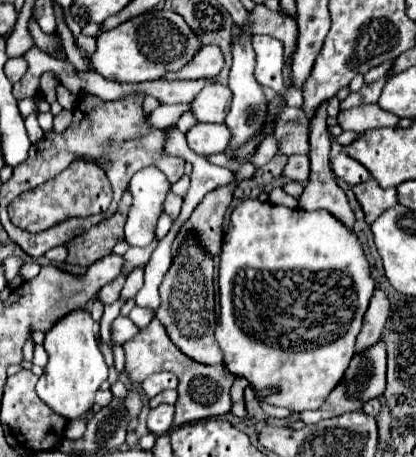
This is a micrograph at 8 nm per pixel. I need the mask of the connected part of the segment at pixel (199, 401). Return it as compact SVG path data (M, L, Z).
M155 318L147 328L143 328L133 340L123 344L125 348L125 370L129 372L133 384L141 384L147 376L155 374L155 372L173 372L179 378L179 398L175 404L175 418L173 418L173 426L183 426L187 422L197 422L197 420L205 420L205 418L213 418L213 416L221 416L221 414L229 414L231 412L231 398L229 398L229 388L235 380L235 376L229 374L229 370L225 370L223 364L217 366L205 366L199 362L193 362L191 358L187 358L167 336L165 328L161 326L161 322Z

